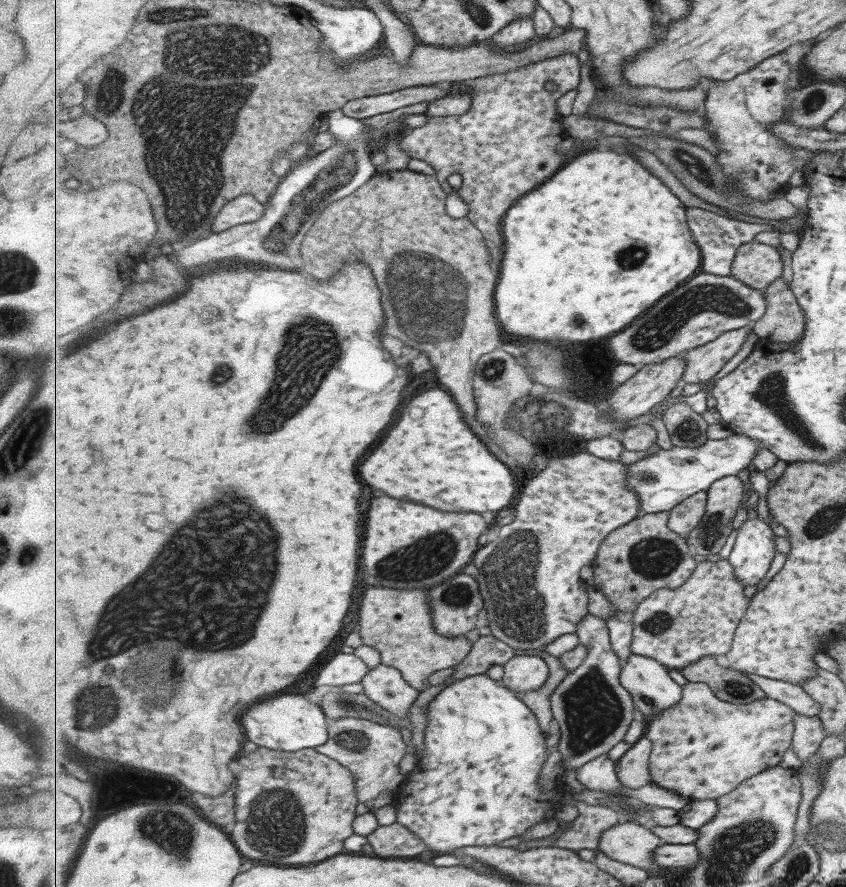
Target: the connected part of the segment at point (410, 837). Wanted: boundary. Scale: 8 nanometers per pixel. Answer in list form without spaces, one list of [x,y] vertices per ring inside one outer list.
[[[403,824],[382,825],[368,836],[372,854],[385,859],[401,859],[425,852],[427,844]]]

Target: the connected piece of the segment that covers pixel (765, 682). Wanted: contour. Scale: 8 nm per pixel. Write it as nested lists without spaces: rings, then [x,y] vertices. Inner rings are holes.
[[[747,673],[747,675],[767,693],[767,697],[788,704],[796,713],[805,714],[805,716],[819,714],[819,705],[813,701],[813,697],[801,685],[773,680],[773,678],[757,676],[757,674]]]

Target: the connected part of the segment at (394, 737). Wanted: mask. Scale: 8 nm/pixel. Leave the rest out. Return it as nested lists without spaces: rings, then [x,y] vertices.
[[[353,717],[330,720],[328,729],[328,742],[316,749],[333,757],[333,760],[337,760],[353,773],[361,802],[373,801],[384,791],[395,794],[400,790],[406,775],[399,772],[399,764],[407,752],[399,729],[369,719]]]

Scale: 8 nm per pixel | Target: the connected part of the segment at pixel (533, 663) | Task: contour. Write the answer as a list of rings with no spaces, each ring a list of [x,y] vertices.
[[[514,655],[502,669],[501,680],[513,692],[537,691],[549,678],[549,665],[536,655]]]

